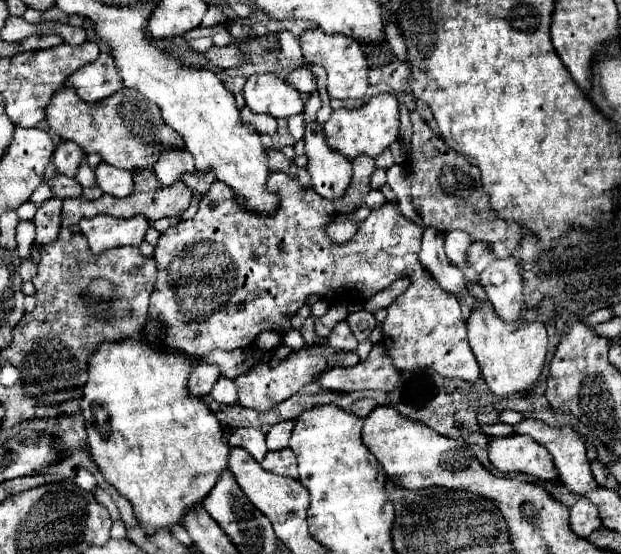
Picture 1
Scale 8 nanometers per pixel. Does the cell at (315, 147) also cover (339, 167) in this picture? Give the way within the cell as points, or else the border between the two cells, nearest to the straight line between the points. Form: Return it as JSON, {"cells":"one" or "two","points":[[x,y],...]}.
{"cells":"one","points":[[328,160]]}

